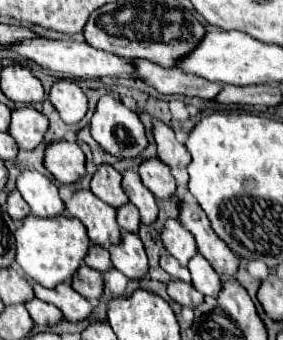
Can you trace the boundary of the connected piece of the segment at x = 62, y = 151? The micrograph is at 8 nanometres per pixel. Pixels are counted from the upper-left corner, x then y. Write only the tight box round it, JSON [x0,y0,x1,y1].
[43,141,85,183]

